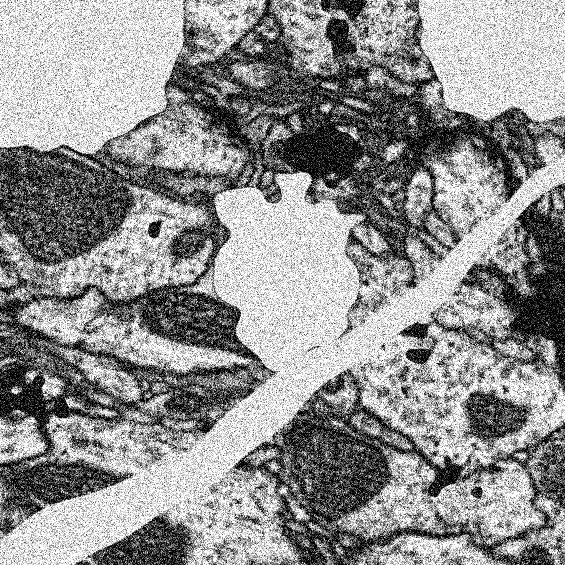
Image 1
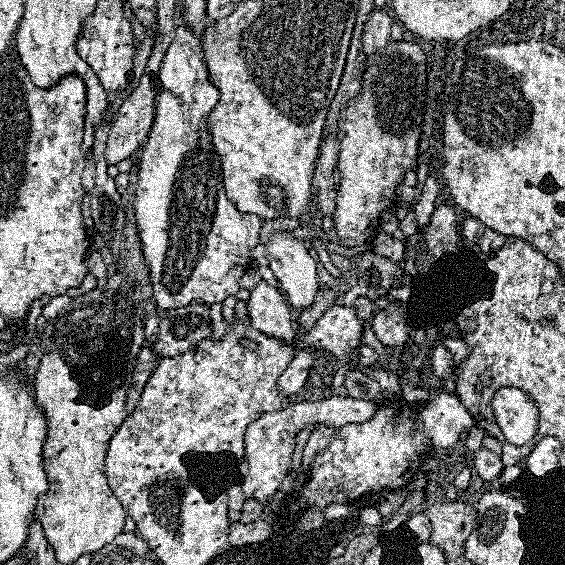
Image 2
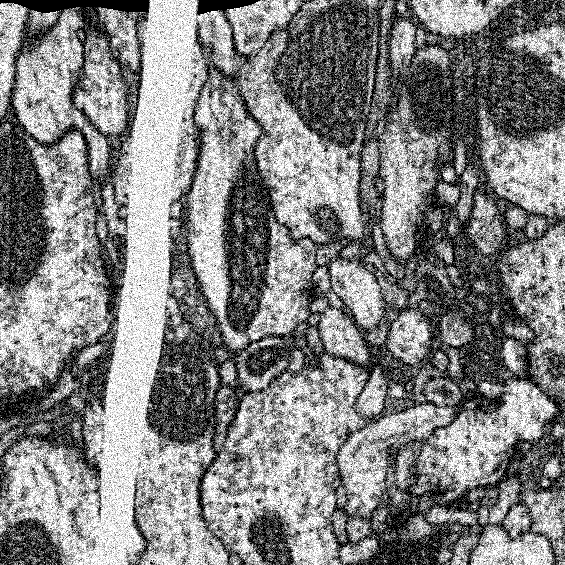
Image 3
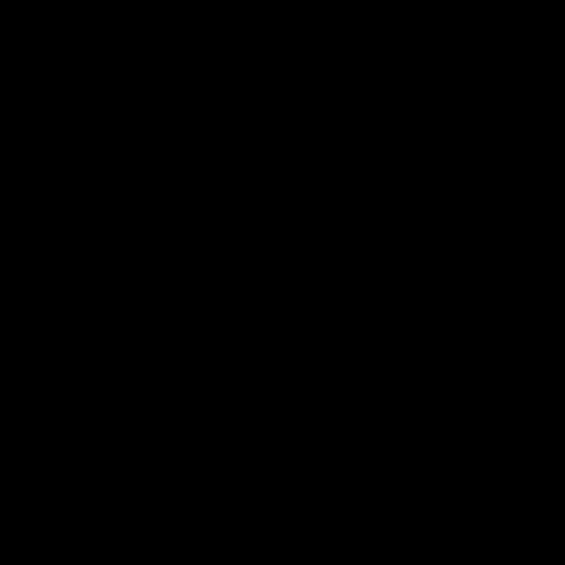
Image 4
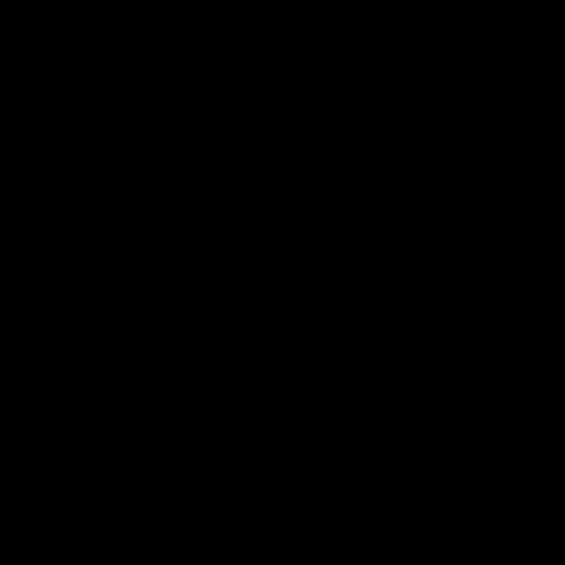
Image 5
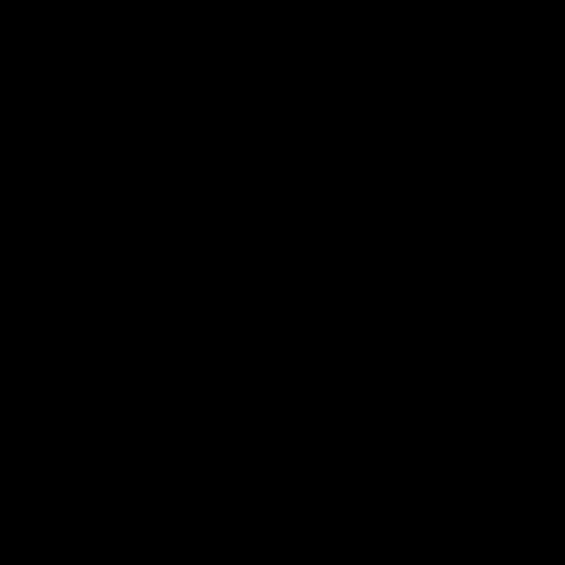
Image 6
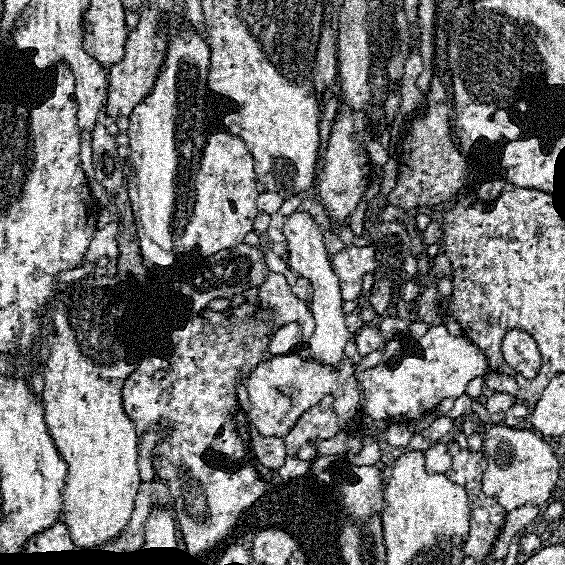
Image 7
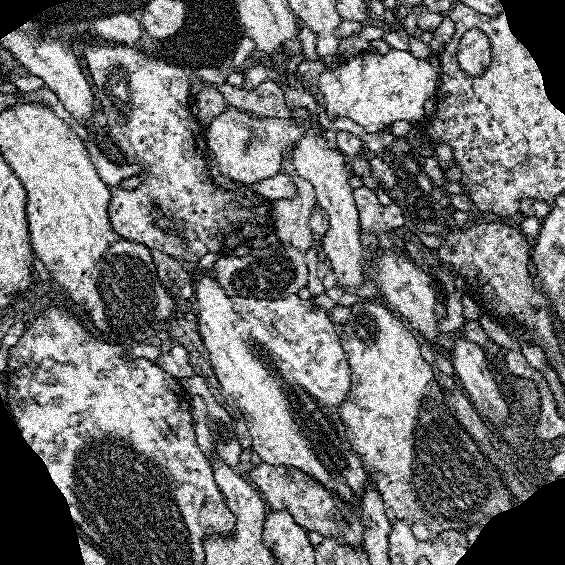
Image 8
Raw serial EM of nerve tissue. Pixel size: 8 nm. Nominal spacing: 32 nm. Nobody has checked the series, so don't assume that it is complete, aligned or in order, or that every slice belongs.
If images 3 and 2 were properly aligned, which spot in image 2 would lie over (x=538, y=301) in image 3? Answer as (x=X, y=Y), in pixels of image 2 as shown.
(x=478, y=315)

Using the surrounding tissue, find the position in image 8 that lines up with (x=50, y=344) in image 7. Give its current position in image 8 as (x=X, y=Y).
(x=78, y=306)

